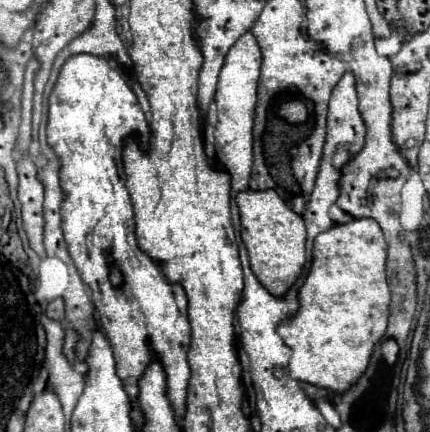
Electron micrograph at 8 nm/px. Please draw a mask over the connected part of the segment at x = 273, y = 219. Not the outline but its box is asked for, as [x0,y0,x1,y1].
[236,190,306,298]

